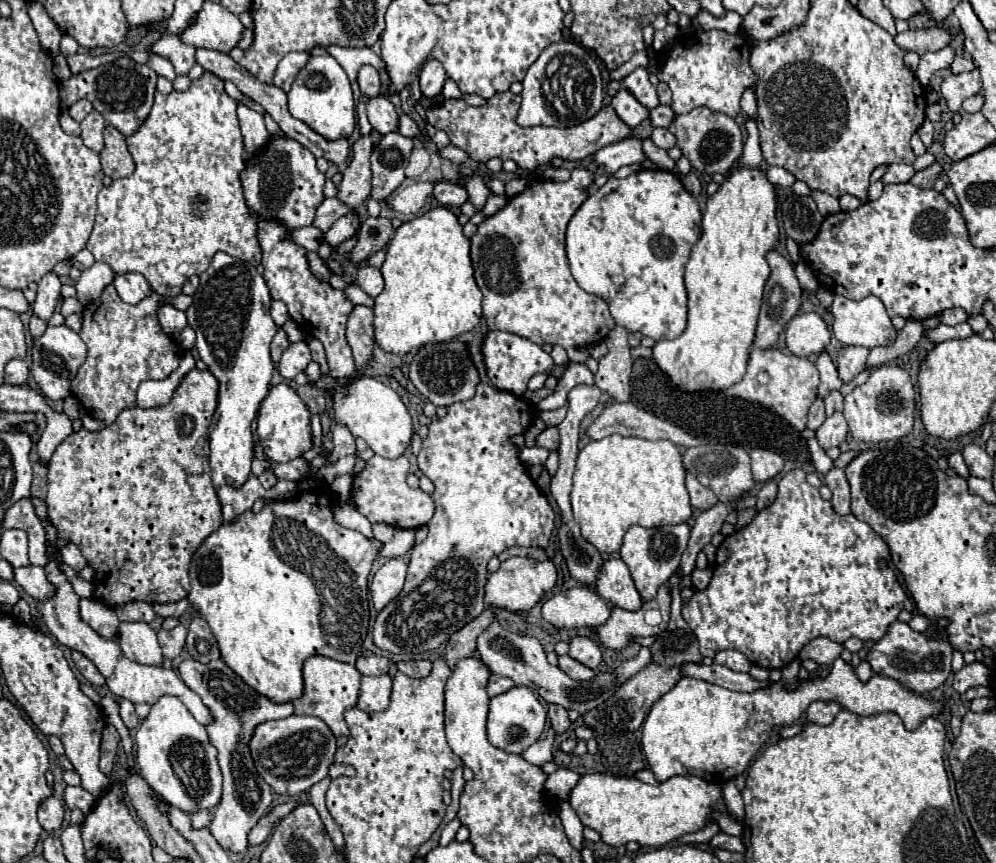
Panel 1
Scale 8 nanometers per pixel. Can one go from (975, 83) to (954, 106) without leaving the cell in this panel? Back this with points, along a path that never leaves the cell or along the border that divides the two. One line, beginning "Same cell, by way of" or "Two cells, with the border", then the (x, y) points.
Same cell, by way of (963, 93)

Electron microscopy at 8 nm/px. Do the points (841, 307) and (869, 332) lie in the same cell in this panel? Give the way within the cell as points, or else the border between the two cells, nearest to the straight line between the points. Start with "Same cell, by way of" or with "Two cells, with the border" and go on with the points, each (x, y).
Same cell, by way of (858, 314)

